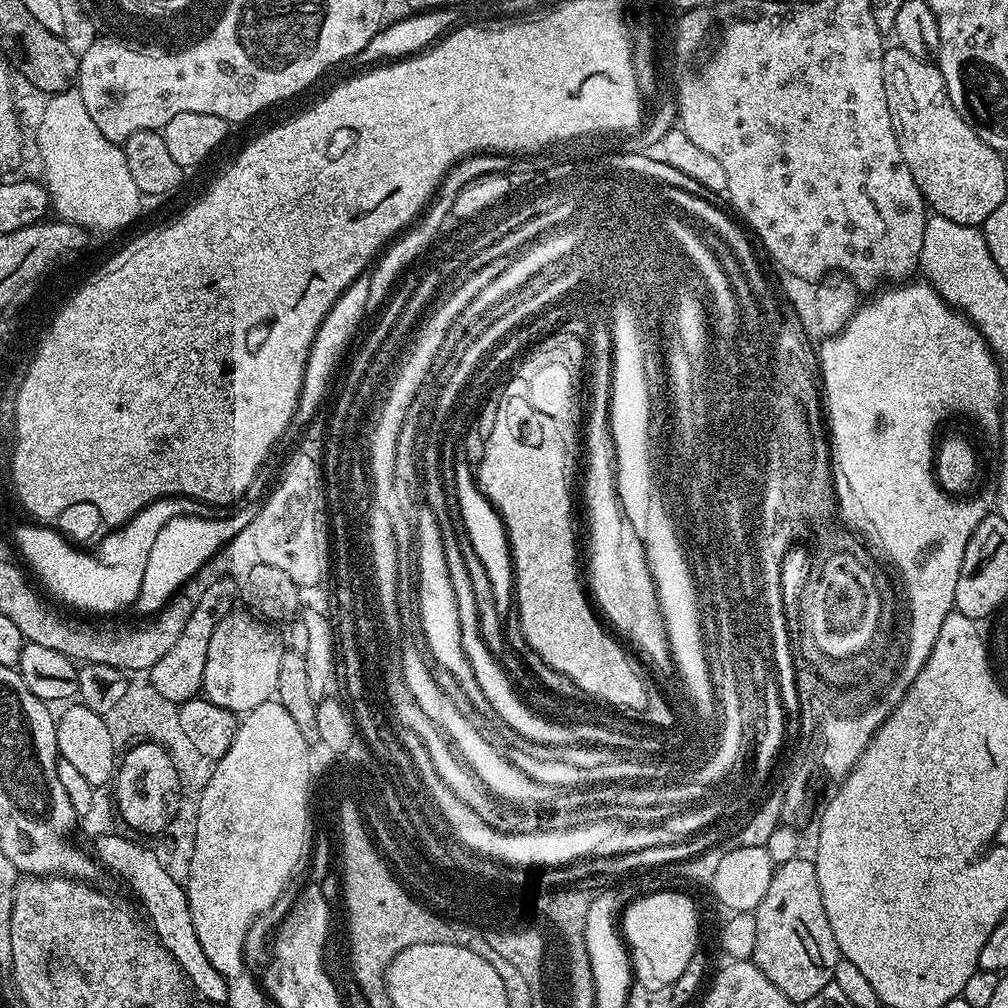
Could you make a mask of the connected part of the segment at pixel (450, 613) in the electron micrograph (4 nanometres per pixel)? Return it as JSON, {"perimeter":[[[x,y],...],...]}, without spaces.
{"perimeter":[[[427,506],[421,507],[417,514],[416,553],[418,554],[418,606],[425,631],[427,655],[444,672],[456,679],[459,695],[487,705],[486,694],[474,678],[474,666],[462,650],[462,626],[458,622],[458,602],[454,602],[454,586],[450,586],[450,570],[446,570],[446,554],[442,550],[442,534],[438,534],[438,522]]]}

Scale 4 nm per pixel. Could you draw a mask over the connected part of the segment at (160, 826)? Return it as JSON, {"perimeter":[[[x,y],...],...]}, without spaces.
{"perimeter":[[[136,742],[128,749],[130,750],[125,756],[123,753],[114,776],[114,804],[119,819],[124,819],[136,832],[160,834],[170,823],[180,802],[178,771],[167,749],[161,745]]]}

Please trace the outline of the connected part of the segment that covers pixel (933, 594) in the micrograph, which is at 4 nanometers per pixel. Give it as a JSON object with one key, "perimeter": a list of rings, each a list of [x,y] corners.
{"perimeter":[[[904,282],[899,286],[889,287],[892,289],[889,292],[882,293],[877,300],[872,300],[868,305],[865,303],[858,307],[839,338],[825,339],[822,343],[824,345],[819,345],[818,361],[819,371],[822,373],[822,396],[826,401],[826,424],[830,429],[830,445],[831,451],[834,453],[835,467],[842,479],[848,484],[850,496],[856,499],[857,506],[864,511],[865,518],[872,523],[872,528],[876,531],[876,536],[880,539],[885,554],[896,563],[893,564],[895,571],[902,573],[912,587],[912,617],[906,620],[906,627],[908,627],[906,639],[908,649],[914,650],[914,652],[910,652],[910,655],[920,662],[918,664],[920,672],[922,666],[926,666],[926,662],[934,650],[934,642],[938,642],[938,632],[942,630],[942,624],[946,622],[948,615],[955,609],[954,590],[958,586],[958,574],[962,570],[962,560],[966,554],[968,543],[978,524],[990,515],[984,509],[984,500],[976,500],[976,504],[952,504],[952,500],[944,500],[944,496],[940,496],[940,492],[936,492],[936,488],[932,488],[932,479],[936,476],[928,476],[928,456],[936,456],[938,447],[936,431],[939,430],[940,424],[946,423],[947,420],[969,420],[970,423],[976,424],[977,430],[986,439],[994,440],[994,442],[999,441],[1000,413],[1002,411],[1000,399],[1004,396],[1004,380],[1000,377],[1002,368],[997,361],[995,352],[984,341],[984,336],[977,330],[976,325],[967,316],[950,307],[932,289],[931,284],[927,282],[912,283],[916,282]]]}

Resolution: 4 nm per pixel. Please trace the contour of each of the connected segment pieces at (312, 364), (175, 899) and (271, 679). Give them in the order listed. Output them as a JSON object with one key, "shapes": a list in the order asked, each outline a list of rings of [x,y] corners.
{"shapes":[[[[363,272],[354,280],[335,300],[331,306],[331,310],[327,312],[326,318],[323,319],[322,325],[319,326],[315,335],[314,342],[308,352],[306,370],[303,374],[303,386],[300,388],[299,402],[296,404],[296,410],[292,412],[291,422],[285,432],[287,439],[297,439],[304,427],[315,419],[314,414],[321,404],[326,388],[332,378],[332,374],[341,360],[344,350],[358,326],[362,322],[362,318],[367,317],[368,297],[370,295],[370,274]]],[[[118,832],[97,836],[92,844],[97,861],[120,876],[138,896],[153,935],[174,958],[191,989],[195,993],[197,991],[208,1002],[225,1005],[228,1001],[229,981],[220,971],[215,970],[214,966],[210,966],[210,960],[202,949],[198,934],[195,933],[187,889],[183,883],[174,880],[164,871],[153,847],[146,848],[118,835]]],[[[242,608],[233,609],[218,624],[210,638],[206,670],[203,671],[205,699],[235,712],[249,712],[275,697],[286,646],[281,633],[273,632],[271,628],[269,623],[252,617]]]]}

